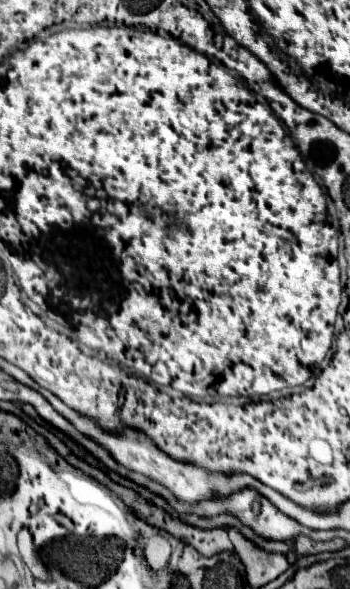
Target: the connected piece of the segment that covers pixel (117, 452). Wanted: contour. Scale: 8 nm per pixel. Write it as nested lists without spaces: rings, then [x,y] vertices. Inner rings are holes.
[[[56,396],[56,404],[52,404],[66,420],[70,420],[80,432],[84,432],[86,436],[90,436],[92,440],[96,440],[100,446],[104,446],[114,460],[118,460],[122,466],[136,470],[140,474],[146,474],[154,480],[158,480],[160,484],[164,484],[170,492],[174,492],[174,496],[178,500],[186,500],[186,502],[198,502],[202,498],[210,498],[212,494],[230,494],[236,492],[244,486],[252,486],[256,488],[262,496],[266,496],[270,502],[276,502],[280,506],[290,506],[290,498],[276,494],[276,490],[272,490],[270,486],[258,482],[254,476],[250,474],[210,474],[208,470],[202,470],[200,466],[190,466],[190,462],[174,462],[174,458],[170,458],[168,454],[162,454],[158,450],[158,446],[154,446],[154,442],[150,442],[150,438],[146,438],[146,434],[142,434],[140,430],[122,430],[122,434],[110,434],[106,430],[102,430],[102,426],[98,426],[98,422],[94,422],[92,418],[86,418],[84,414],[78,414],[76,410],[72,410],[70,406],[66,406],[58,396]]]

